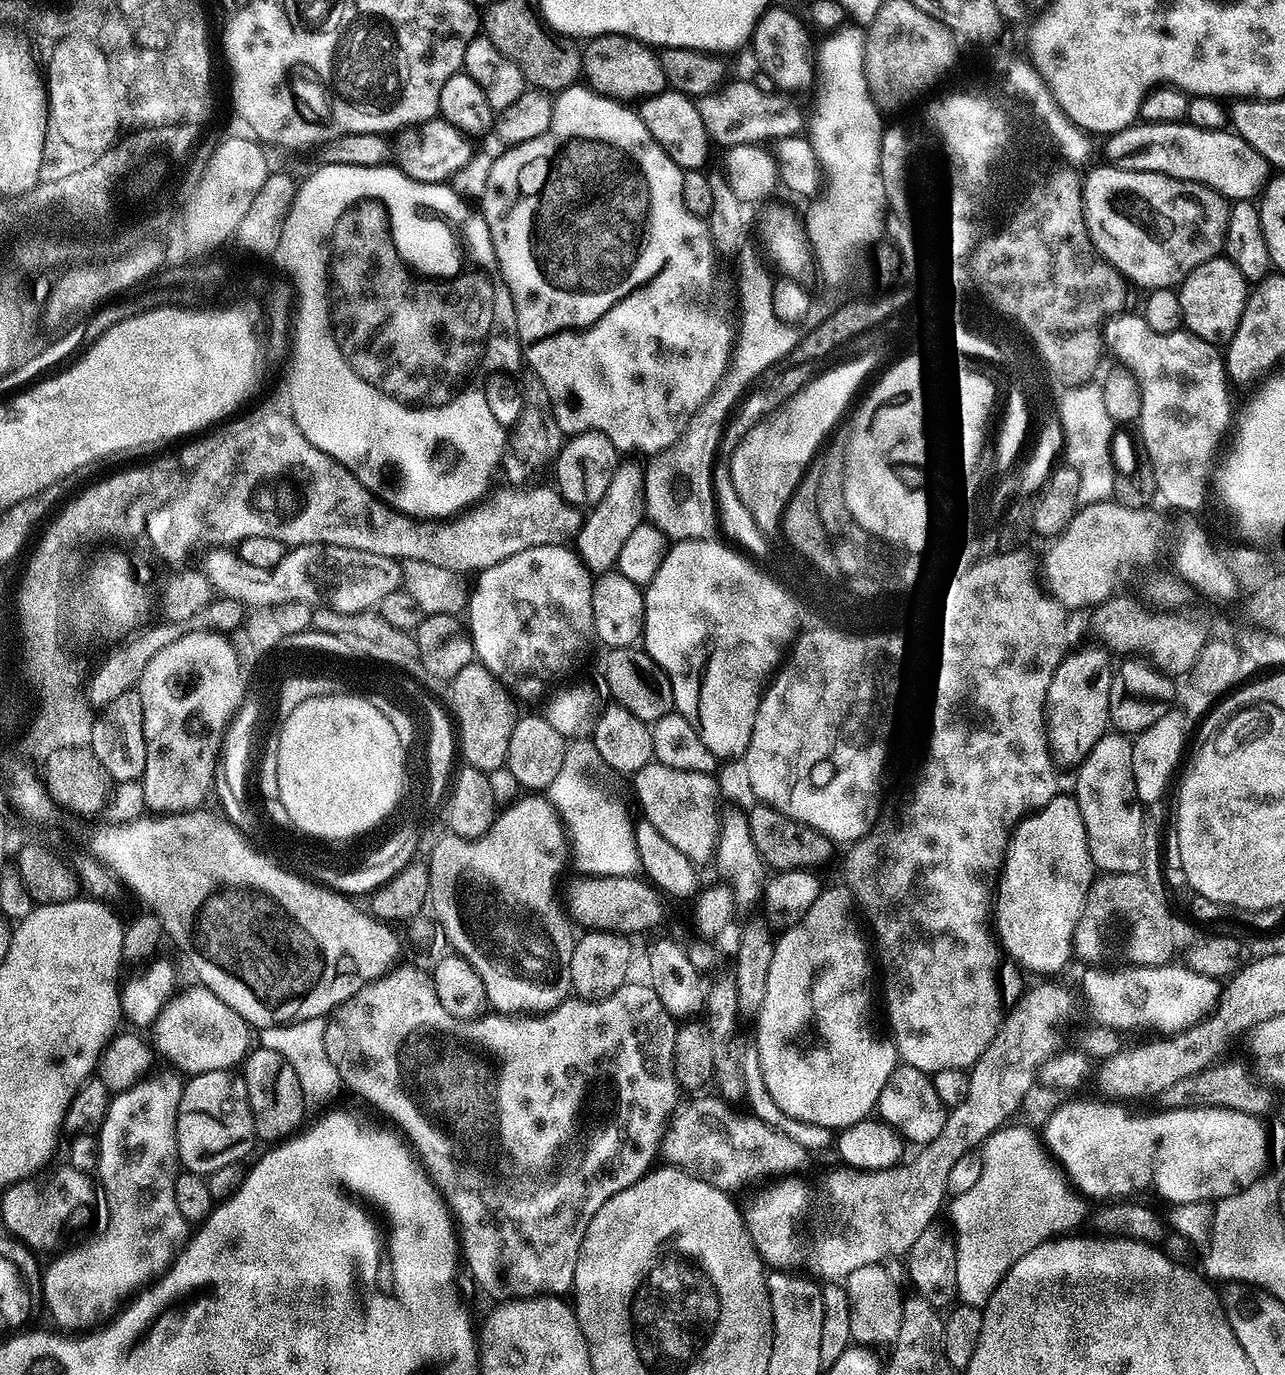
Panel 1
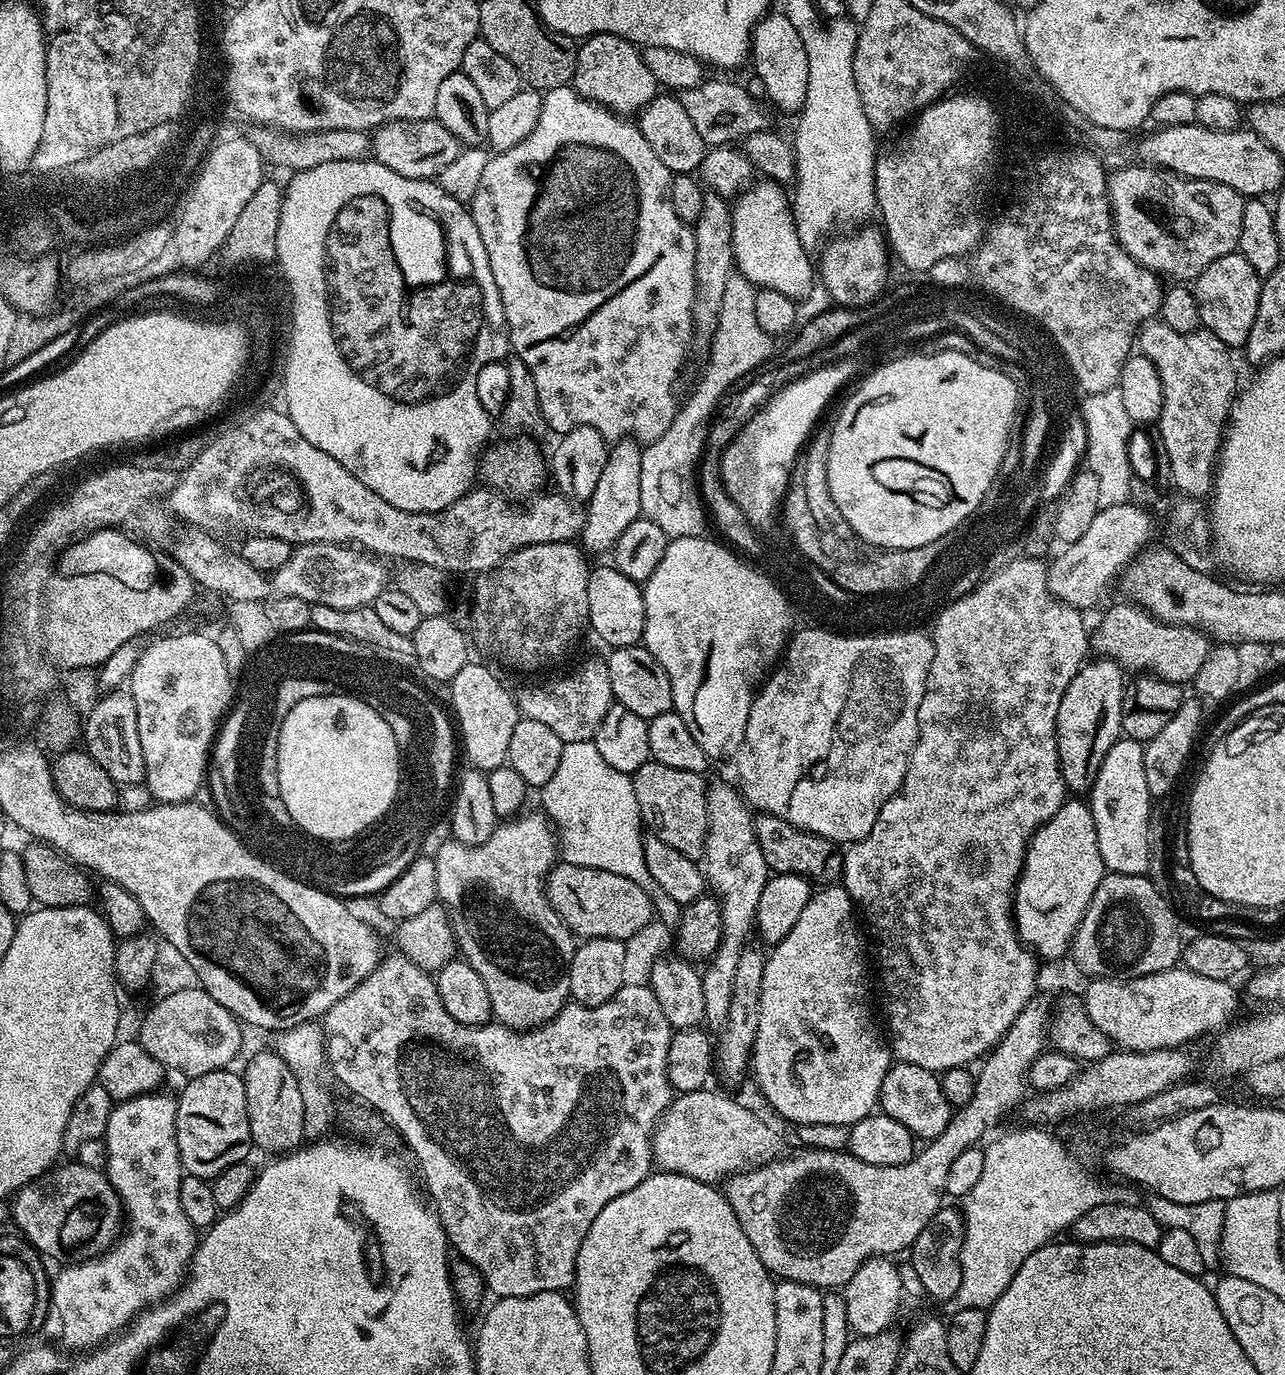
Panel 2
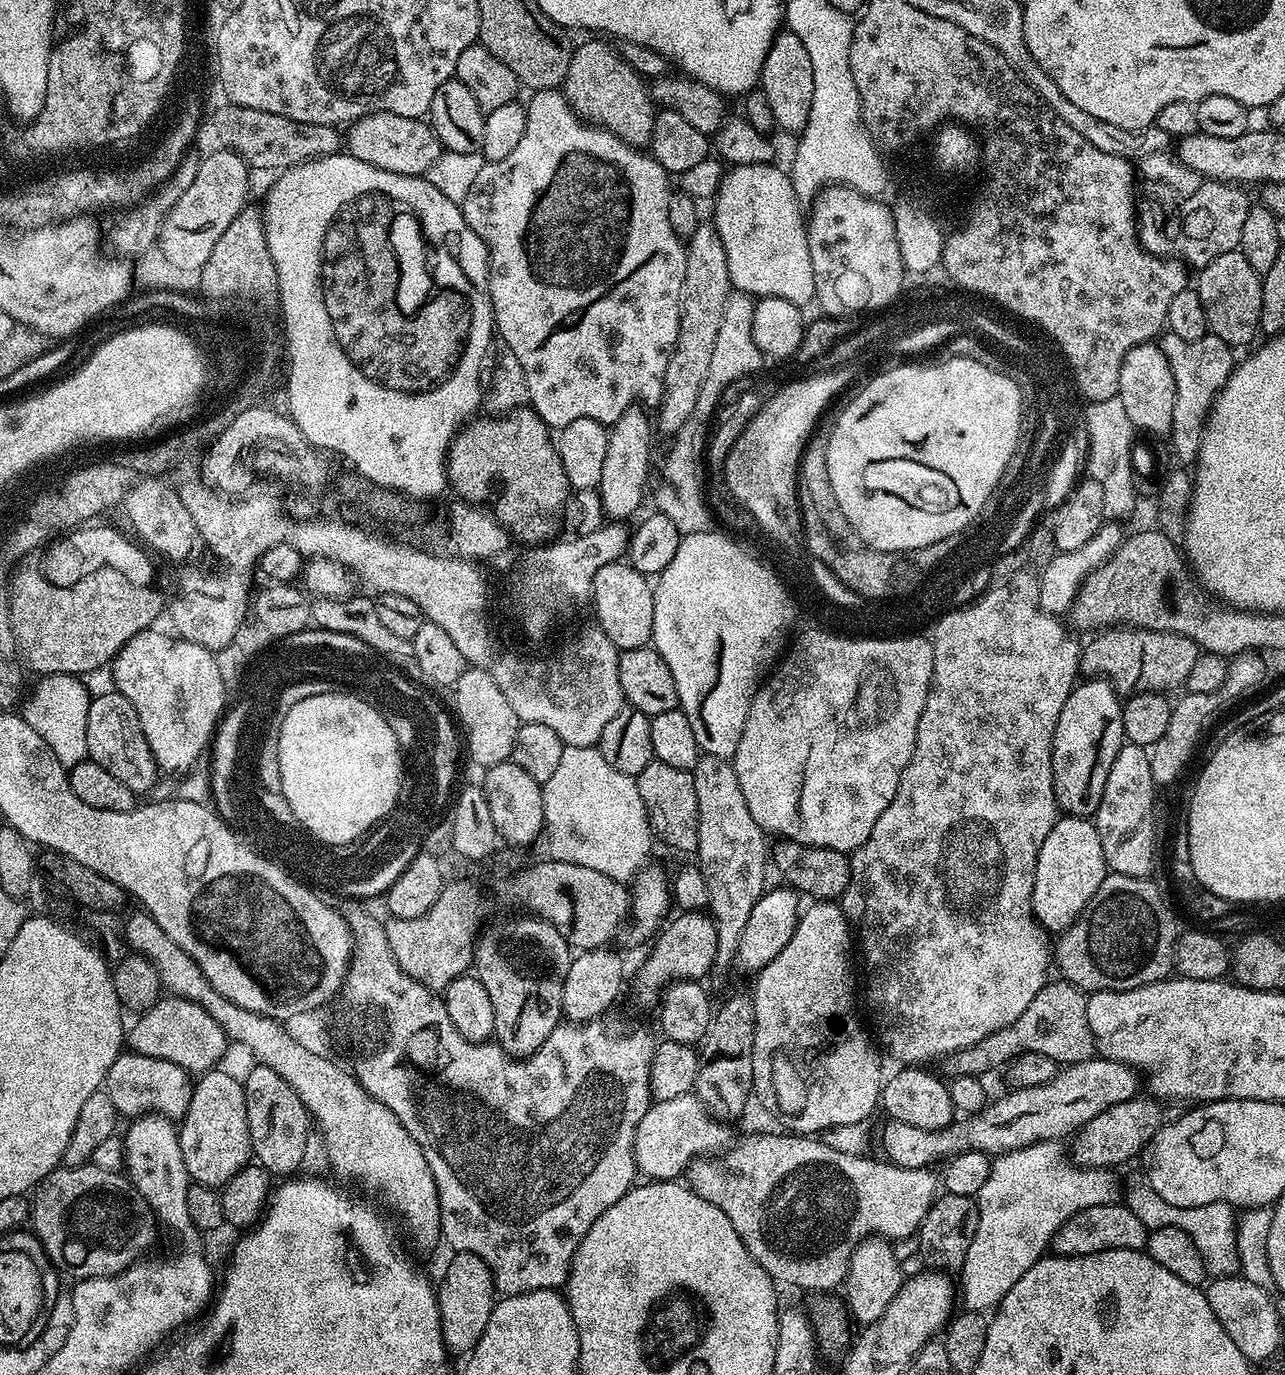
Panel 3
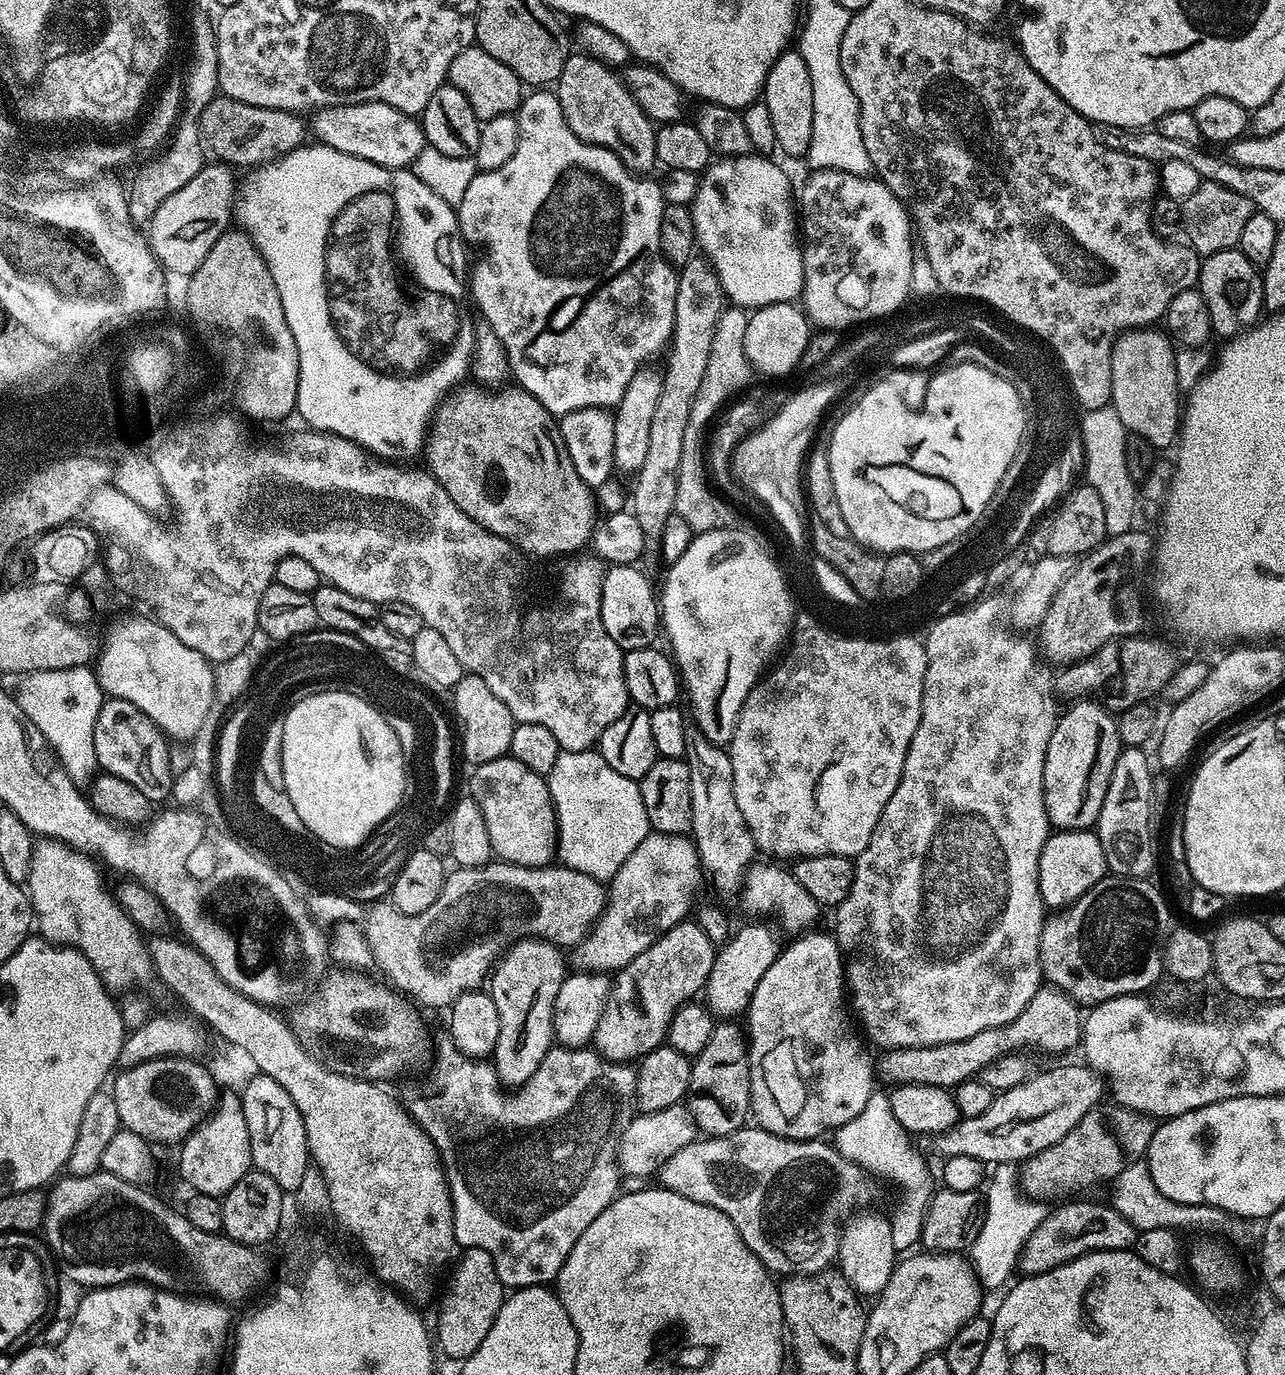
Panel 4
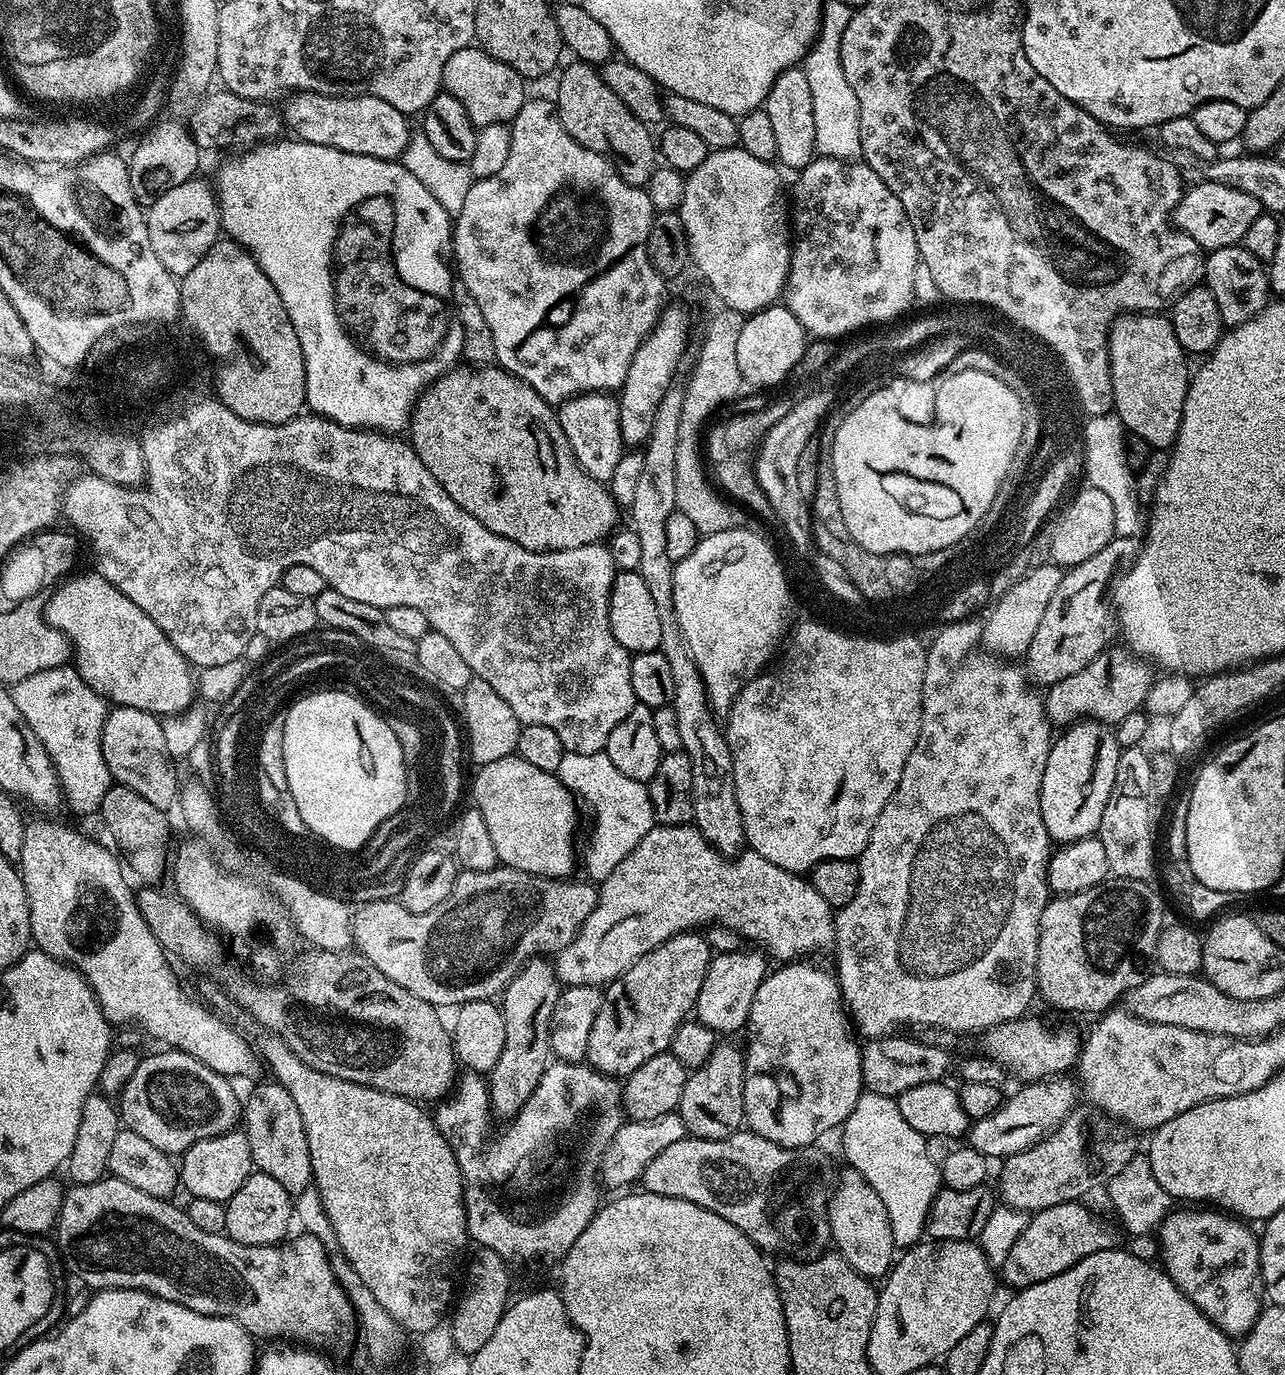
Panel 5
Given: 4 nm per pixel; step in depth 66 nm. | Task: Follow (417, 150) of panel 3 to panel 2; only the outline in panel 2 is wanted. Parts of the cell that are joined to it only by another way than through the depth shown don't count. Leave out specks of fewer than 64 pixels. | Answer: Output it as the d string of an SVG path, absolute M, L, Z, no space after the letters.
M434 118L426 120L392 120L371 133L375 163L385 164L394 174L407 180L432 180L462 151L459 140Z

